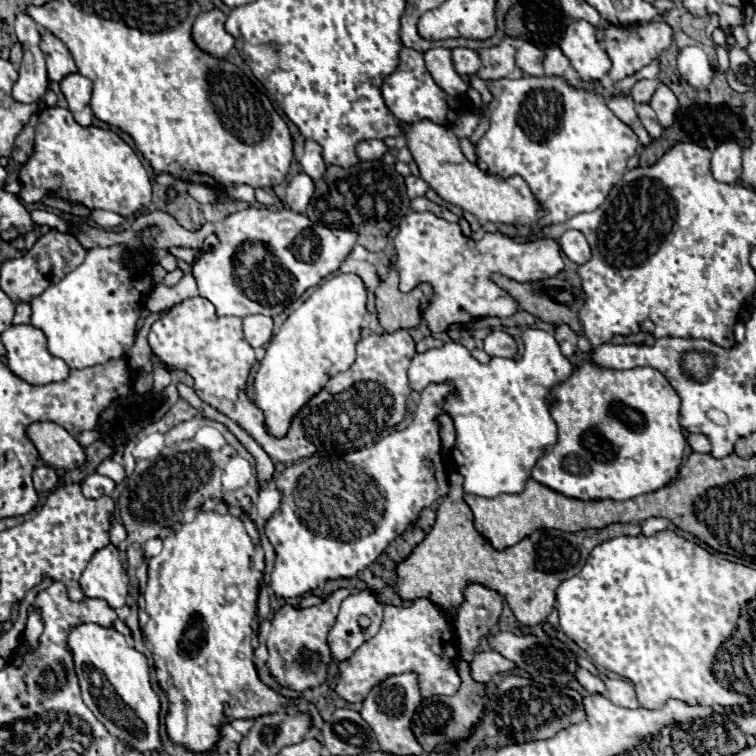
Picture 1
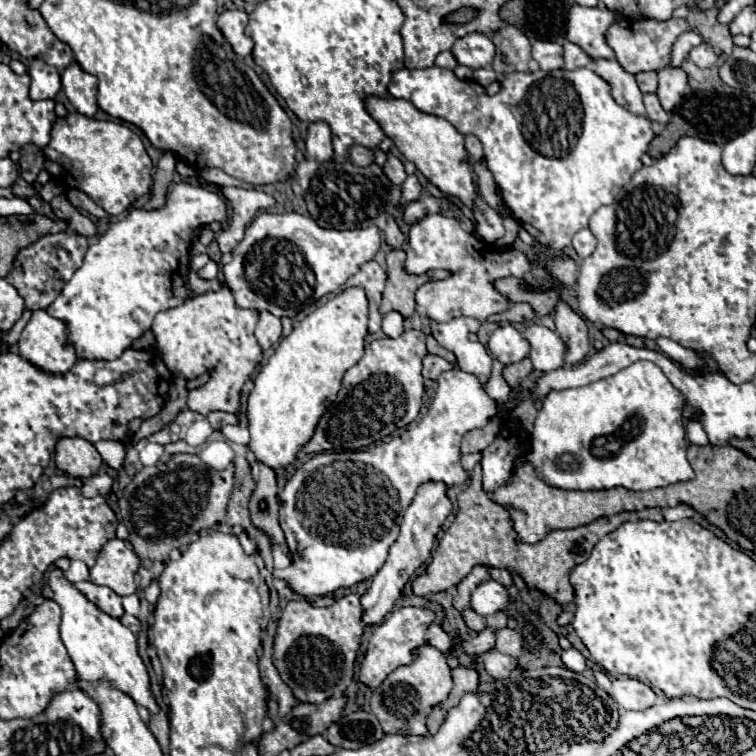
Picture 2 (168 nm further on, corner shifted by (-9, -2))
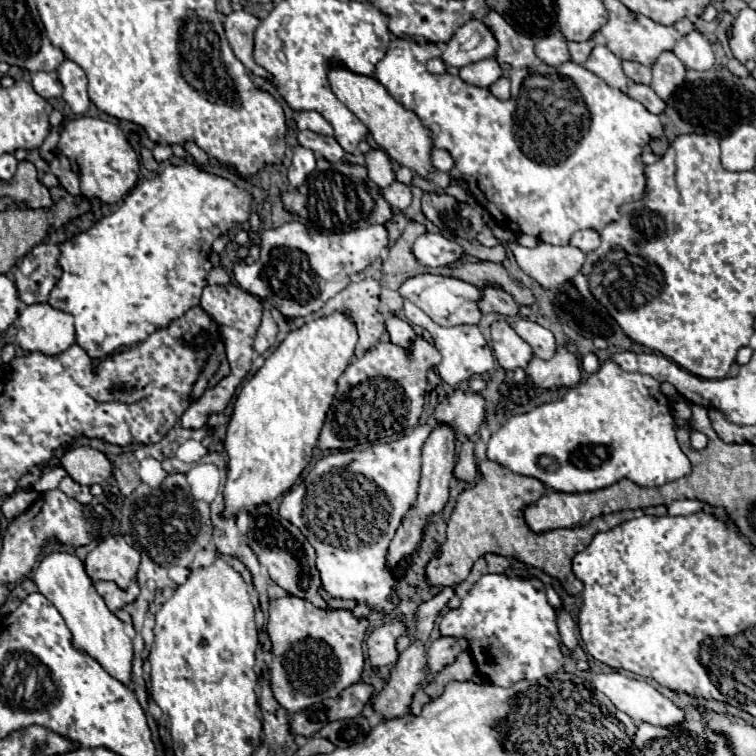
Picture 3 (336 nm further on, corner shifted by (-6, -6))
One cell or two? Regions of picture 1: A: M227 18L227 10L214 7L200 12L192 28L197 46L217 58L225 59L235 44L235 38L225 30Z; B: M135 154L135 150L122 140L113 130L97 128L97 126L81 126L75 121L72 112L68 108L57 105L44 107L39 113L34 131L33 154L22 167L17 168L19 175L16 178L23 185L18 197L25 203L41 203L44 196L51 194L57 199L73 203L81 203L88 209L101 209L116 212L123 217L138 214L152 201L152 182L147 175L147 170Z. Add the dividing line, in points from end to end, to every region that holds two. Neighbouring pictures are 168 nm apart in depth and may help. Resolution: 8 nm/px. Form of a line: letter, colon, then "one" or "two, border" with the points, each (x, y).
A: one
B: one

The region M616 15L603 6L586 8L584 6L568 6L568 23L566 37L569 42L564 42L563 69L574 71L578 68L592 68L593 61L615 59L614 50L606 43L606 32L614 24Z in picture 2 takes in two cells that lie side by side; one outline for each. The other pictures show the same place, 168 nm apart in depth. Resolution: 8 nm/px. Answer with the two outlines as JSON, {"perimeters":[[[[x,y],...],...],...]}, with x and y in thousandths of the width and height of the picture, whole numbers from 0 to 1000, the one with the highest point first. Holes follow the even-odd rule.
{"perimeters":[[[[754,7],[749,49],[784,81],[813,78],[812,66],[802,57],[800,46],[815,24],[812,16],[798,8],[775,11]]],[[[746,56],[745,91],[759,94],[765,90],[783,90],[784,79],[758,56]]]]}

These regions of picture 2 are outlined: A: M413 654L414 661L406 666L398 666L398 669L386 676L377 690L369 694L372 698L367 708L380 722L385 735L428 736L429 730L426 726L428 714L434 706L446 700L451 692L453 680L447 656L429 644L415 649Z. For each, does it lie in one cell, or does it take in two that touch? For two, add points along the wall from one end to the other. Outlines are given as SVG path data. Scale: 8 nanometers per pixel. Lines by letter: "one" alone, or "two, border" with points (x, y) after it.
A: one

